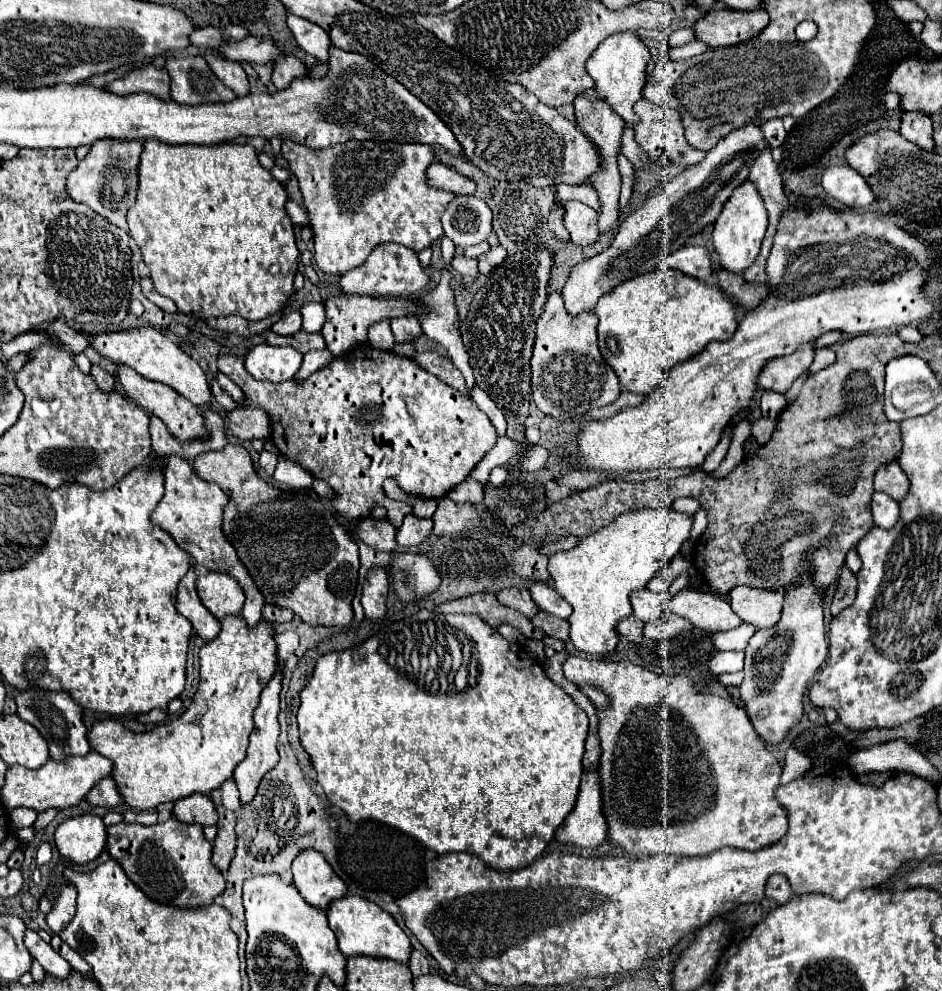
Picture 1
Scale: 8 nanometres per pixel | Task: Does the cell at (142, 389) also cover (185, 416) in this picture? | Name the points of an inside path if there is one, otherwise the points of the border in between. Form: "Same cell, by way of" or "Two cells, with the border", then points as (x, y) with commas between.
Same cell, by way of (163, 409)

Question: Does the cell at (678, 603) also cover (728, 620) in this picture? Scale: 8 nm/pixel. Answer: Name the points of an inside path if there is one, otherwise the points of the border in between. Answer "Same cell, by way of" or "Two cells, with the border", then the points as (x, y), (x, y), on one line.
Same cell, by way of (703, 608)

